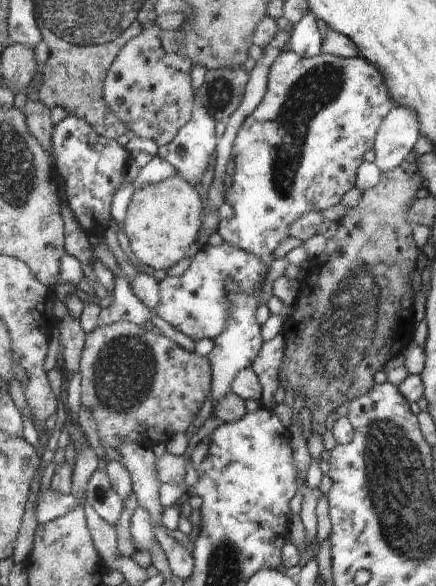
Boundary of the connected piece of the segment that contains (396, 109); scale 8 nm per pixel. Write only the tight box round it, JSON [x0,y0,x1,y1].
[374,106,419,171]

